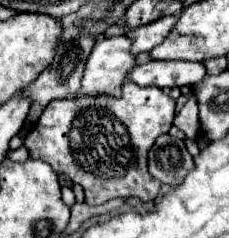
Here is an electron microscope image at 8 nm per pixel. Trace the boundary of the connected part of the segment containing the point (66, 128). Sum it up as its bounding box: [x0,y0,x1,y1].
[24,83,176,205]

